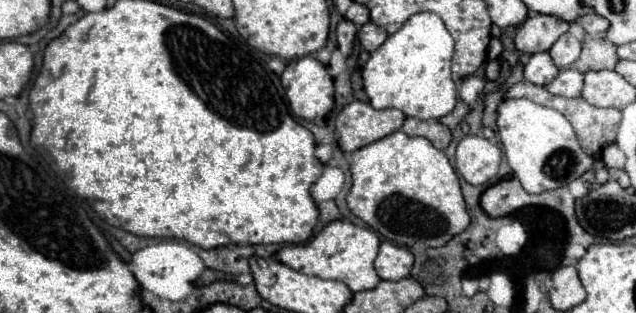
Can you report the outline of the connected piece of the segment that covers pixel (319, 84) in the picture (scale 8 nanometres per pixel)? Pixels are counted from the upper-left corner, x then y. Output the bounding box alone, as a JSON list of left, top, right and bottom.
[281,57,333,119]

